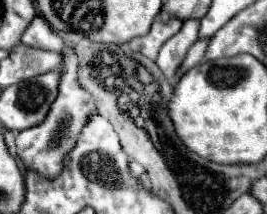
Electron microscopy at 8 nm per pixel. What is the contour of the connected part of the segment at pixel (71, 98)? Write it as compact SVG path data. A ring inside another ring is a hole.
M65 45L61 55L63 55L63 73L61 73L59 93L57 93L55 103L51 105L51 109L41 125L21 131L17 135L17 157L25 163L25 169L31 169L47 179L55 179L63 171L65 159L69 157L71 149L75 147L75 141L79 139L83 125L89 121L89 117L93 117L97 113L95 97L79 81L75 49Z

